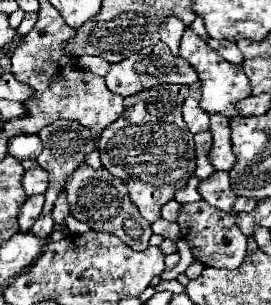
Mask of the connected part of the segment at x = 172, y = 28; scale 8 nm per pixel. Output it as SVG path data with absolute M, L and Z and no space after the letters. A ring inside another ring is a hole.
M171 17L169 21L165 21L165 25L161 25L161 41L165 45L169 45L173 55L179 55L183 31L185 31L185 25L183 25L183 21L177 21L177 17Z

